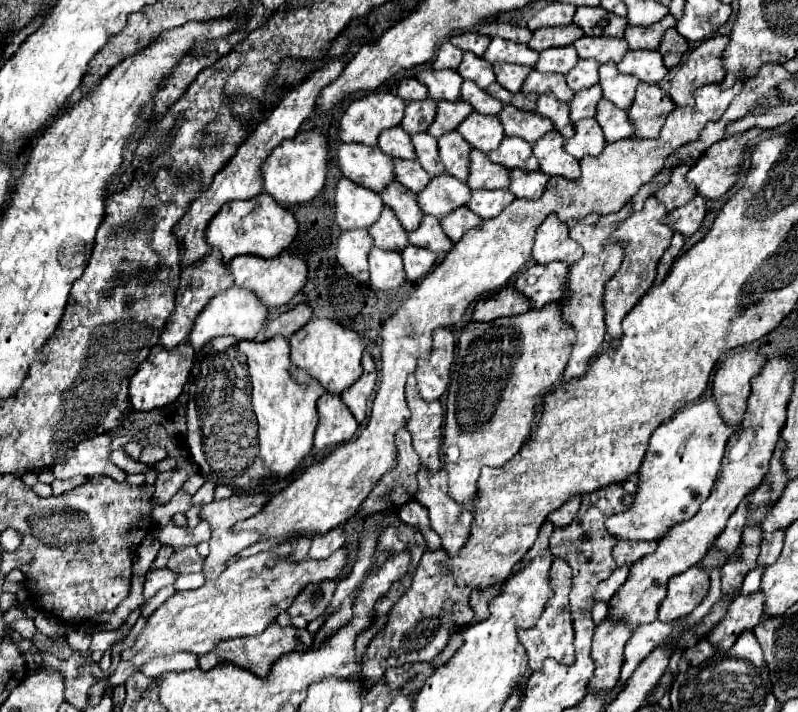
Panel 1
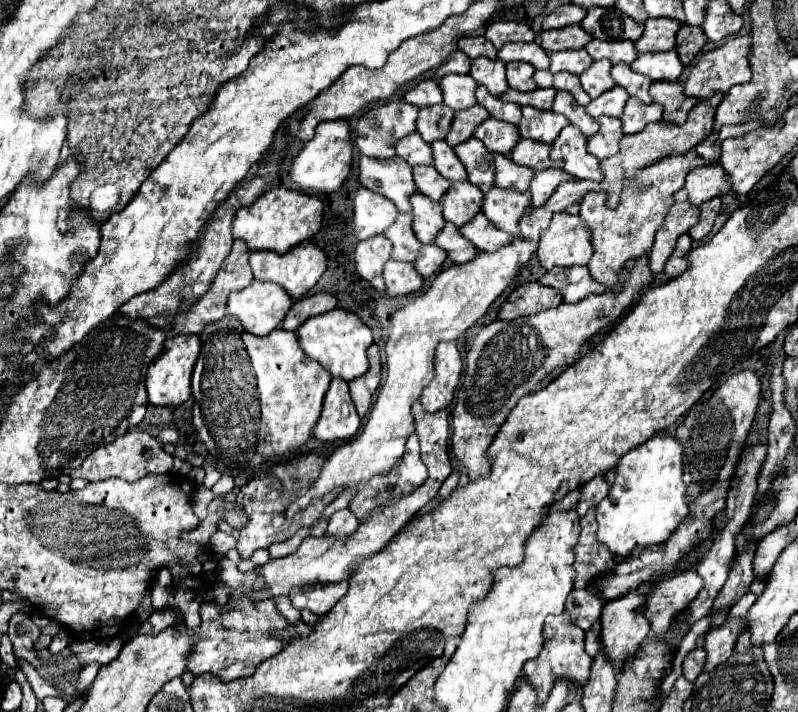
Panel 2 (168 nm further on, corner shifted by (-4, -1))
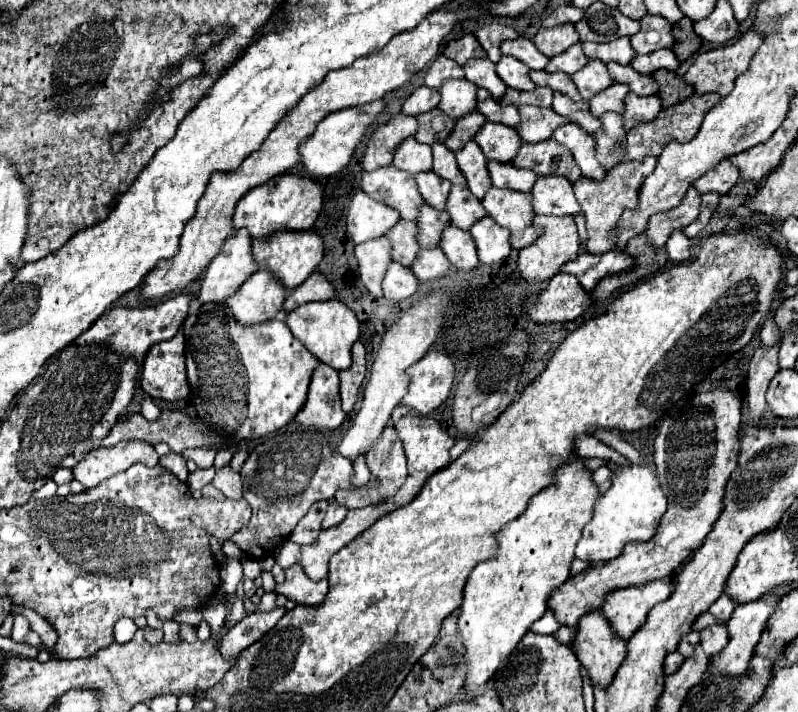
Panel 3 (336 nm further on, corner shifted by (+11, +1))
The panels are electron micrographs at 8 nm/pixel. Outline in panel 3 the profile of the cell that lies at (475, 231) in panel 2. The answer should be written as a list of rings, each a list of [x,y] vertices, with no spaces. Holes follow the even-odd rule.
[[[488,217],[480,219],[470,229],[470,235],[476,241],[480,263],[492,265],[492,263],[504,261],[510,255],[510,251],[512,251],[508,229],[500,227],[498,223],[492,223],[492,219],[488,219]]]

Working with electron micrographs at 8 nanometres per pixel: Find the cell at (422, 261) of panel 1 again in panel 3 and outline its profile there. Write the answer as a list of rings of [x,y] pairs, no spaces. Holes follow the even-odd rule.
[[[440,247],[436,249],[420,249],[416,261],[410,267],[420,281],[434,281],[446,277],[450,273],[450,263]]]

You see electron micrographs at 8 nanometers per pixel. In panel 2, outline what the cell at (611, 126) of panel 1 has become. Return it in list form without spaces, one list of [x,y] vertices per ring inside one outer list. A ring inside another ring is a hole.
[[[629,97],[627,105],[623,109],[623,115],[619,117],[623,123],[623,135],[639,133],[649,123],[657,123],[661,119],[661,113],[663,113],[661,105],[657,105],[657,103],[643,105],[643,103],[635,101],[635,97]]]

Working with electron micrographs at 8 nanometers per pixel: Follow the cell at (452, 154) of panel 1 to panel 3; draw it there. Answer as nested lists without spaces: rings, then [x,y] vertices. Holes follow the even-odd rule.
[[[470,141],[464,145],[464,149],[456,151],[456,159],[458,159],[460,171],[464,173],[468,181],[468,189],[478,199],[484,199],[488,187],[492,187],[492,179],[488,179],[486,159],[484,159],[482,149],[476,145],[476,141]]]

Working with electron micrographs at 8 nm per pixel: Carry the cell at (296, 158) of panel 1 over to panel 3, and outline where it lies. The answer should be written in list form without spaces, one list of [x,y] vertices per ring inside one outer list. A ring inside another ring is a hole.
[[[378,99],[378,101],[372,101],[368,105],[340,109],[336,113],[330,113],[324,121],[320,121],[314,135],[308,137],[300,145],[302,167],[304,167],[306,175],[310,175],[310,177],[330,177],[330,175],[340,173],[350,163],[350,159],[352,159],[354,151],[360,147],[368,127],[376,121],[376,117],[384,111],[384,107],[386,107],[386,101]]]

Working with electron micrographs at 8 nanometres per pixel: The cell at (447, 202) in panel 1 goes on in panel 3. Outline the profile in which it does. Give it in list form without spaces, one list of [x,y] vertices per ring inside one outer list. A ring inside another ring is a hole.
[[[460,185],[452,187],[446,211],[452,217],[452,225],[458,229],[466,229],[466,231],[468,231],[468,227],[472,227],[472,223],[476,223],[488,215],[484,211],[482,203],[466,187],[460,187]]]

